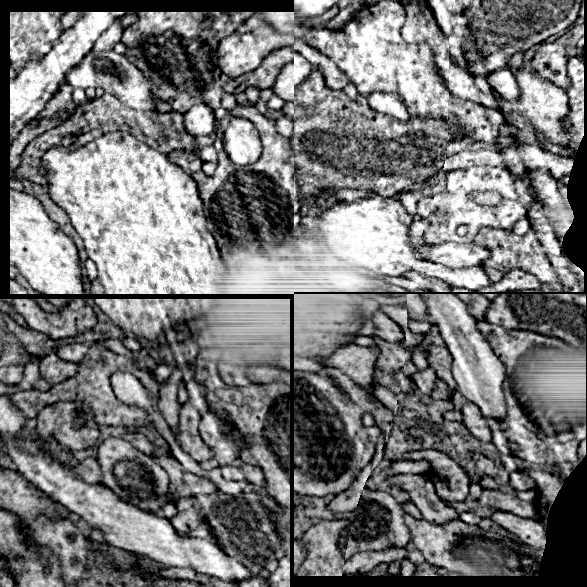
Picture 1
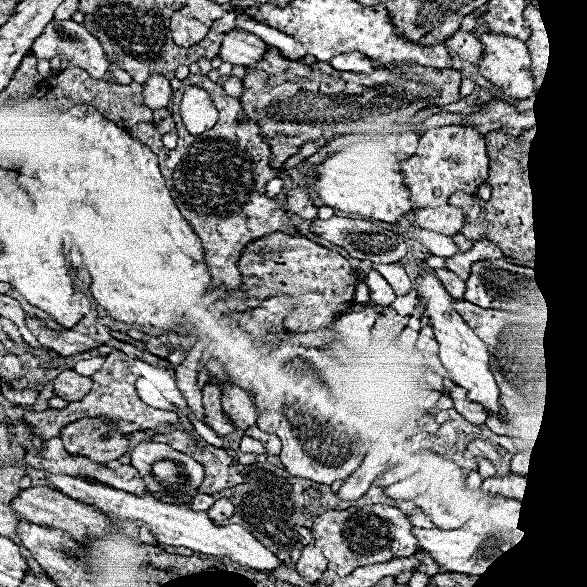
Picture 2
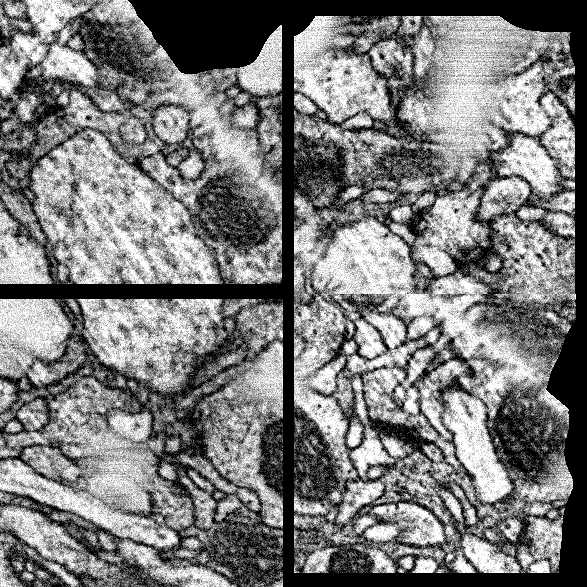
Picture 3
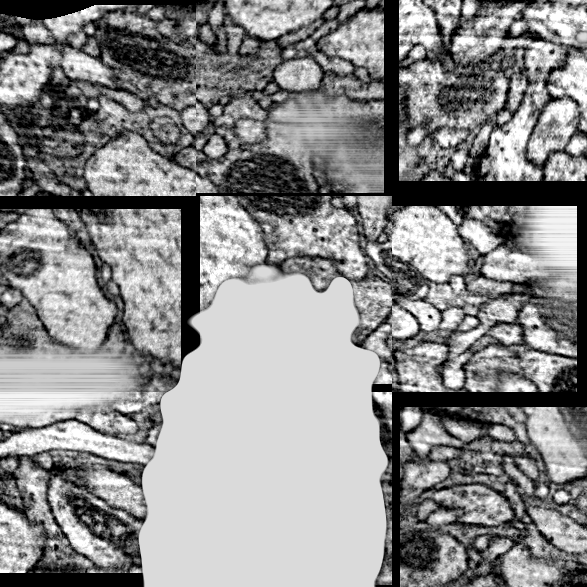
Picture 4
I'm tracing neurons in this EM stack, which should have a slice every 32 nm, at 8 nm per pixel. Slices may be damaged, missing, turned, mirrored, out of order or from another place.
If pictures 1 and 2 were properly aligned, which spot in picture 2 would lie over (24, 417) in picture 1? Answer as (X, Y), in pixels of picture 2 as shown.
(48, 435)

